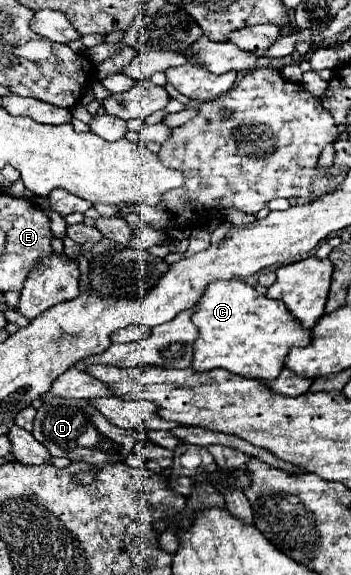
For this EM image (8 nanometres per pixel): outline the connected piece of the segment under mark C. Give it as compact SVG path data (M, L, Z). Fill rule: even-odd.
M218 280L212 282L202 298L198 300L198 310L192 316L194 324L200 328L200 338L194 344L194 362L192 368L198 372L224 368L228 372L252 378L252 380L274 380L282 368L284 360L292 346L308 346L312 342L312 332L302 328L302 324L284 308L284 302L270 300L258 294L250 284L244 280Z

